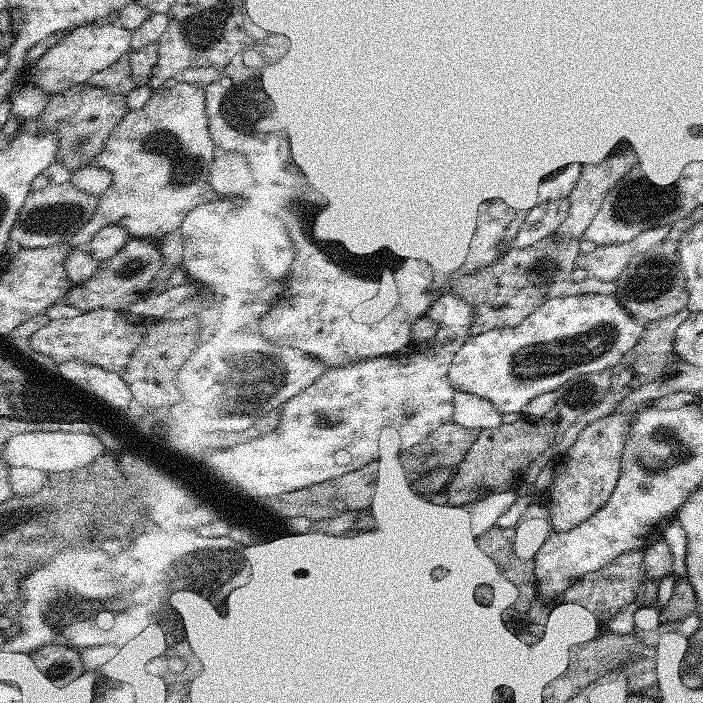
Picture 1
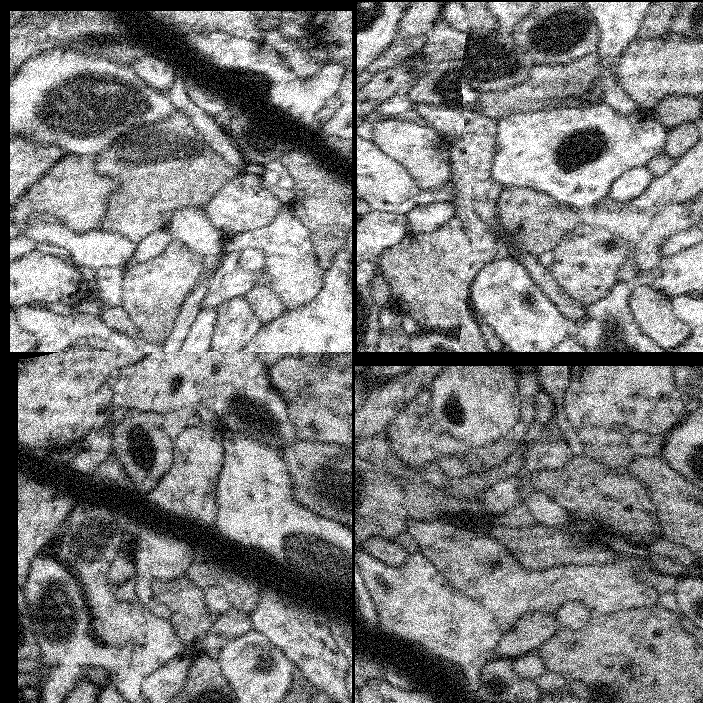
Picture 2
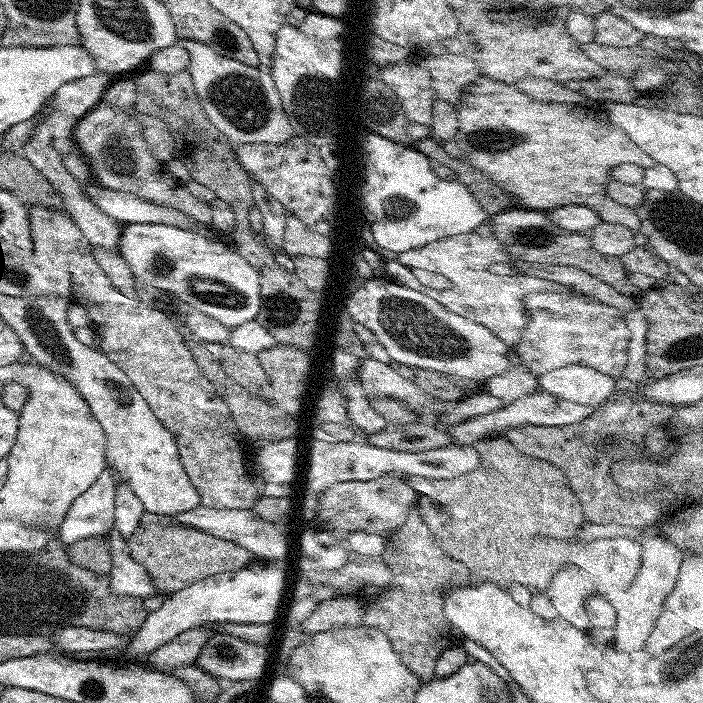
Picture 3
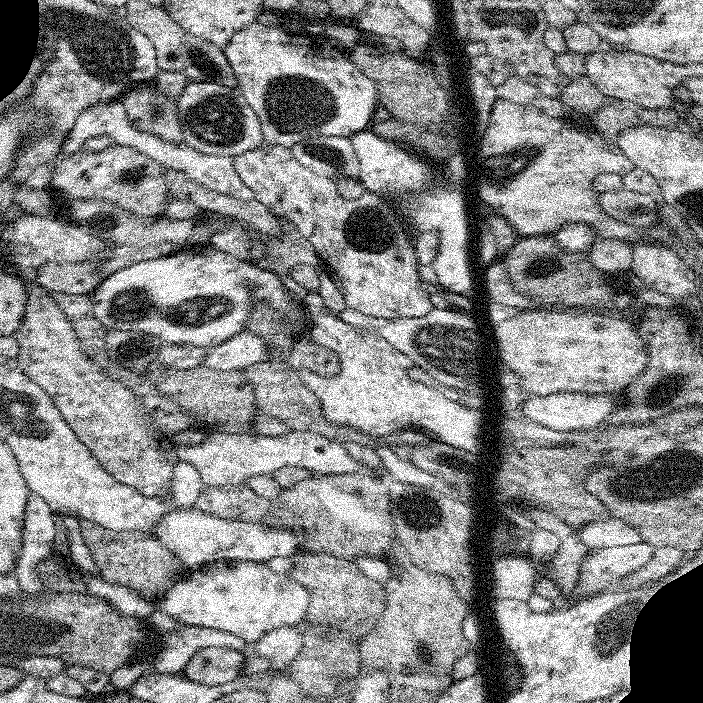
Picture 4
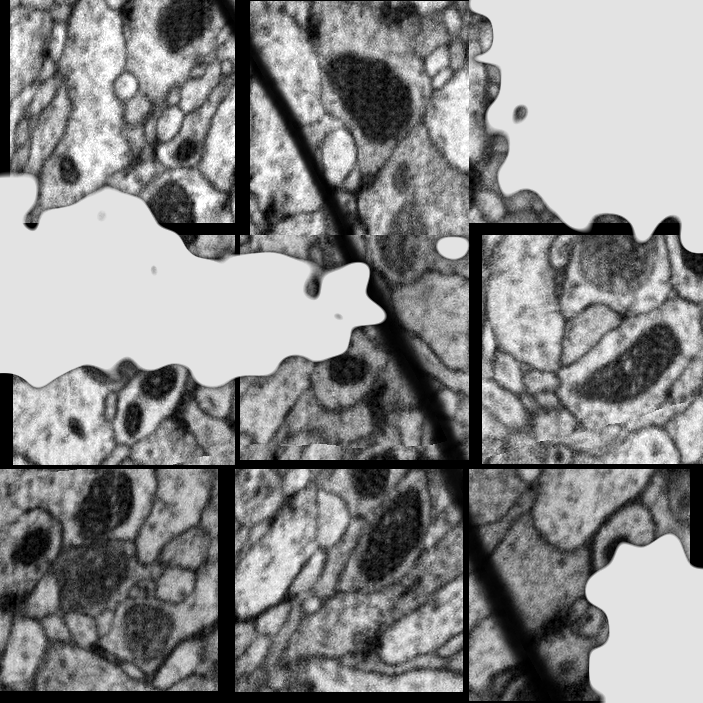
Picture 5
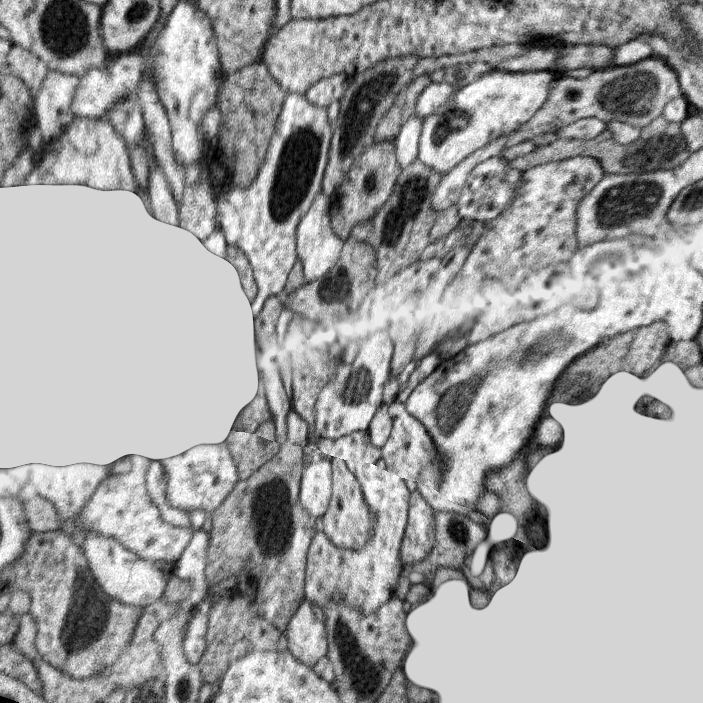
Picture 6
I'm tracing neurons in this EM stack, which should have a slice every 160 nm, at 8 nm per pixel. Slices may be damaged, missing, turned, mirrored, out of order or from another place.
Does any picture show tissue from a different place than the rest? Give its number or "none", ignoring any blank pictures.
none

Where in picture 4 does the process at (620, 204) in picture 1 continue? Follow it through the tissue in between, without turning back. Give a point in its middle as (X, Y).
(116, 172)

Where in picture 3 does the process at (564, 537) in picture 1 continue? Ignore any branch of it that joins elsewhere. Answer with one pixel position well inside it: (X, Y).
(141, 447)

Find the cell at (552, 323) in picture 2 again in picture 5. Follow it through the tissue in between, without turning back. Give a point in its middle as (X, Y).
(576, 495)

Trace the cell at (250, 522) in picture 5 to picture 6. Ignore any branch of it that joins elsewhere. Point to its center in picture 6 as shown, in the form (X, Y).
(488, 189)

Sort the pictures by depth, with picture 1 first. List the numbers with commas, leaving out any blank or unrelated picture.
1, 4, 3, 6, 5, 2

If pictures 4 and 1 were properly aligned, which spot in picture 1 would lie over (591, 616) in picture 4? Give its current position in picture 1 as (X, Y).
(74, 553)

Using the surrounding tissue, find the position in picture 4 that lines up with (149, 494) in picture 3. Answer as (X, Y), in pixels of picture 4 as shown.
(86, 510)

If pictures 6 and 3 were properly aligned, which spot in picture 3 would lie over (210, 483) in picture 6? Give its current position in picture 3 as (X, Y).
(594, 534)

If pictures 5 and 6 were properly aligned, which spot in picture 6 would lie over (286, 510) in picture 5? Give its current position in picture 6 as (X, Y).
(455, 157)

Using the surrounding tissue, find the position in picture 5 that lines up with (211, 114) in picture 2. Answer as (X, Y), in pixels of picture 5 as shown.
(364, 157)

